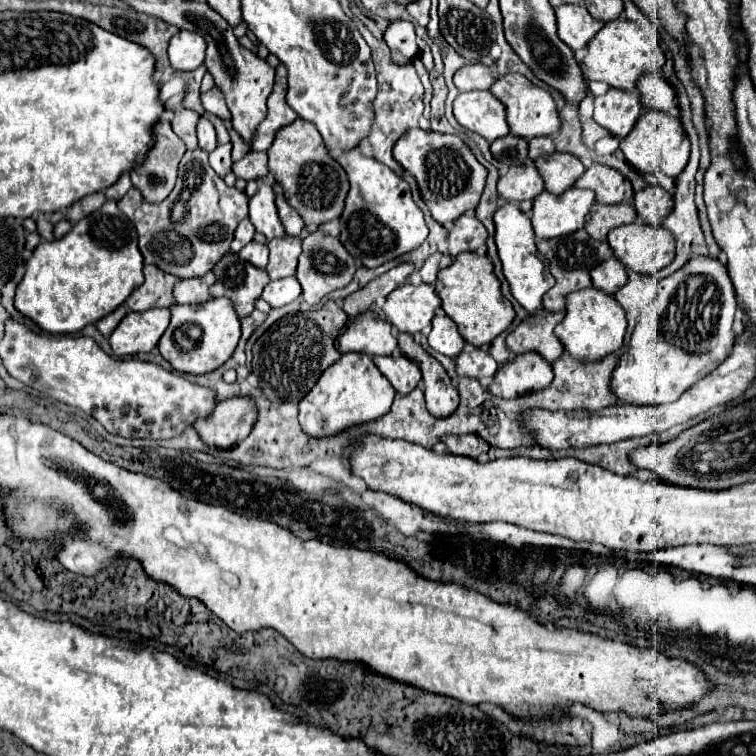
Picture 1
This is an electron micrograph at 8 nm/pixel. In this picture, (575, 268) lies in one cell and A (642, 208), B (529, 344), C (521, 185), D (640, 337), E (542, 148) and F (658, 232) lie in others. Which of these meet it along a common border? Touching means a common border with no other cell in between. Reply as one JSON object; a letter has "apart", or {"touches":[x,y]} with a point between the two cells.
{"A":"apart","B":{"touches":[553,311]},"C":"apart","D":"apart","E":"apart","F":{"touches":[609,247]}}

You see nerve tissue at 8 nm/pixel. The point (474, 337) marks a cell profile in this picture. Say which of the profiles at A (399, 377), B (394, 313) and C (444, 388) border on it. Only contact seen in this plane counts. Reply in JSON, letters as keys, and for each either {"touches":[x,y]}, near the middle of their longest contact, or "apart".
{"A":"apart","B":{"touches":[437,294]},"C":"apart"}

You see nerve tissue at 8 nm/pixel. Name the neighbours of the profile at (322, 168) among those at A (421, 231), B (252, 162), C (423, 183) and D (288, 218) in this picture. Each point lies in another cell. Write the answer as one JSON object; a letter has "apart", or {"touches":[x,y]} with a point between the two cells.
{"A":{"touches":[348,185]},"B":{"touches":[266,165]},"C":"apart","D":{"touches":[292,207]}}

